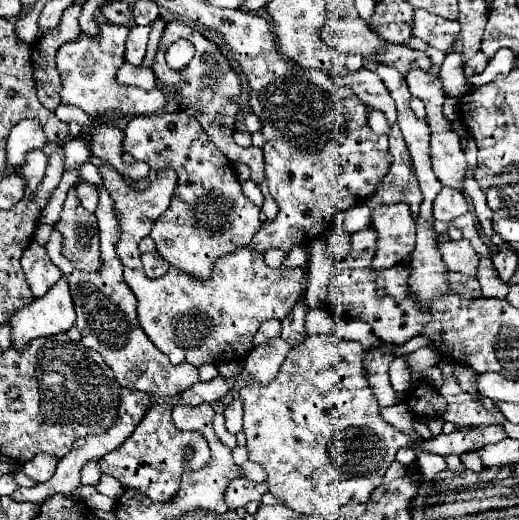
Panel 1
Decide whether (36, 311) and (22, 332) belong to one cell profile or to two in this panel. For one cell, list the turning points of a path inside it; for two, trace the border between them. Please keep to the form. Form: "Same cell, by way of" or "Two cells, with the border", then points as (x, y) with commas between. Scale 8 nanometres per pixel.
Same cell, by way of (29, 322)

